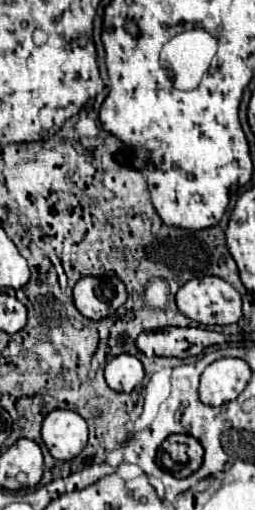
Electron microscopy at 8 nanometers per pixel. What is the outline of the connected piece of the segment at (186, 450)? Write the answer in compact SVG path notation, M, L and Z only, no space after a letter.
M170 435L158 449L158 459L162 459L164 455L168 455L176 463L172 475L188 477L202 465L204 449L192 435Z

